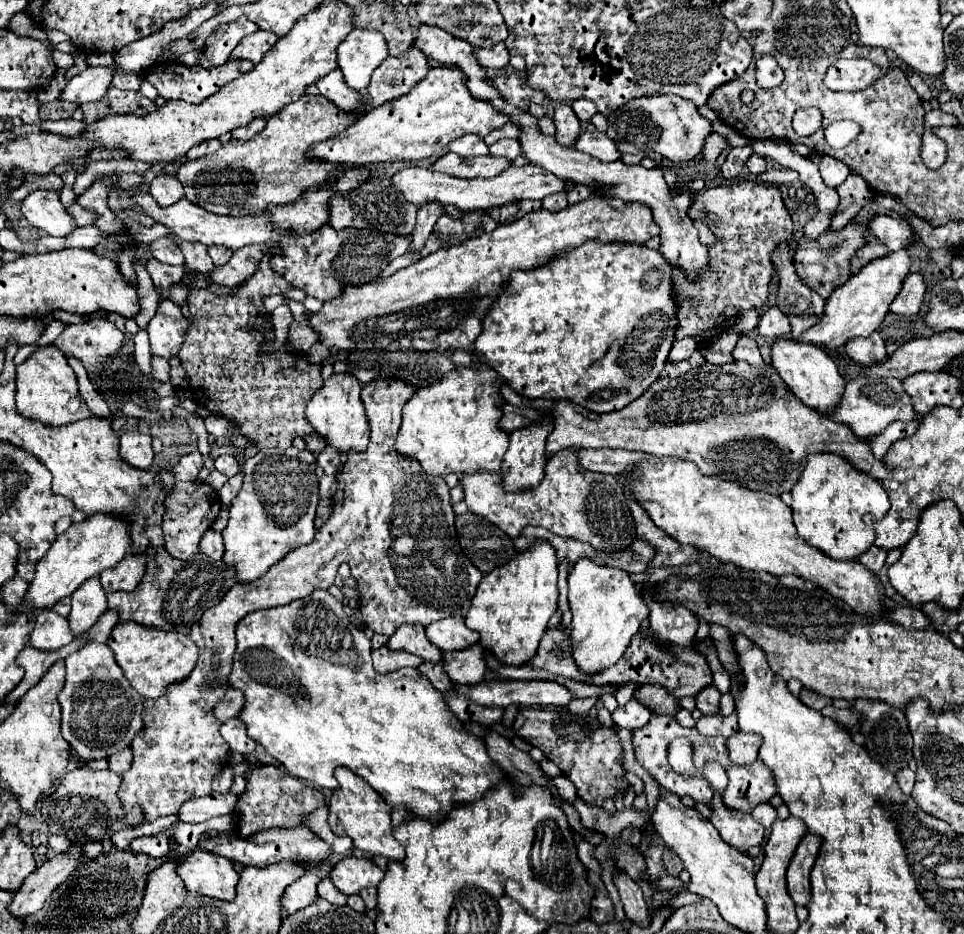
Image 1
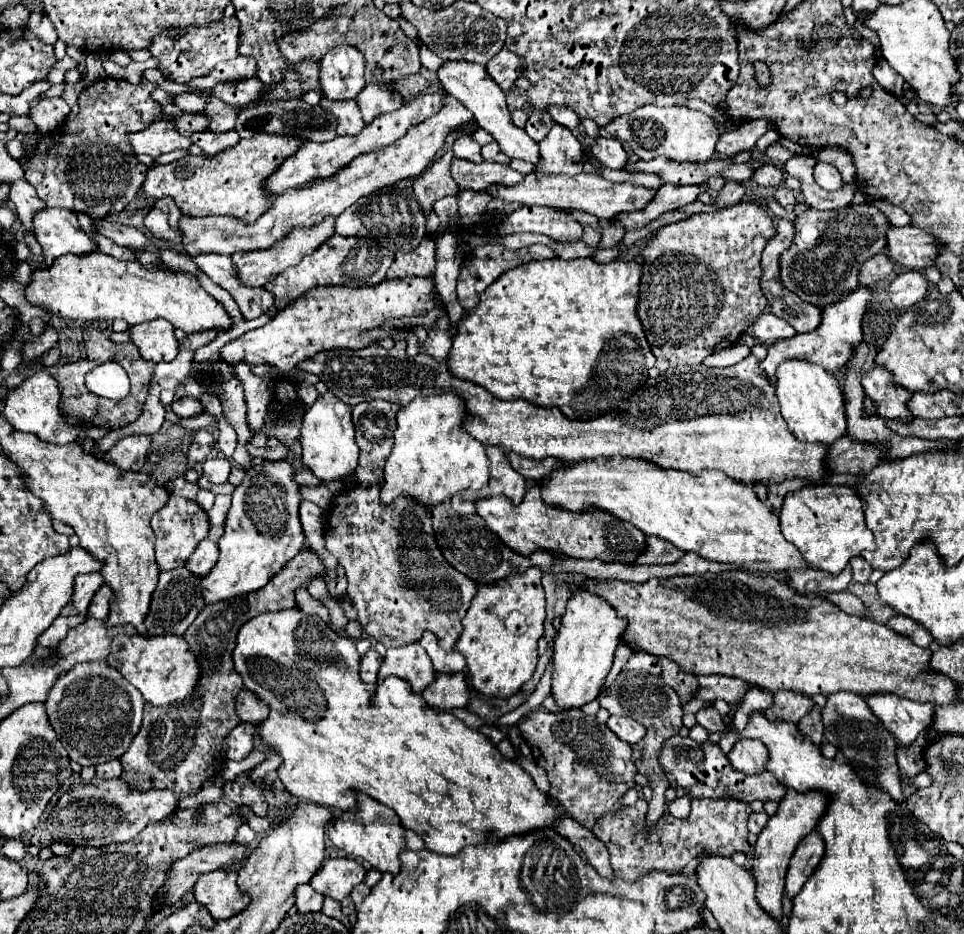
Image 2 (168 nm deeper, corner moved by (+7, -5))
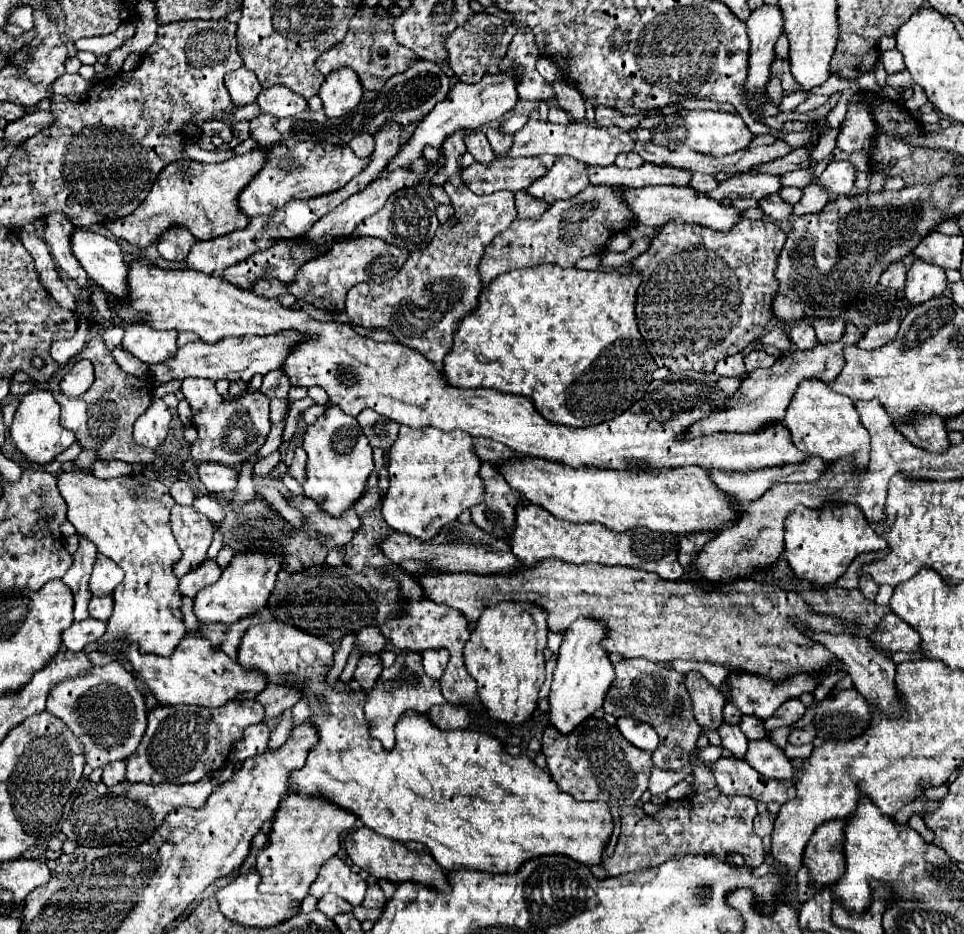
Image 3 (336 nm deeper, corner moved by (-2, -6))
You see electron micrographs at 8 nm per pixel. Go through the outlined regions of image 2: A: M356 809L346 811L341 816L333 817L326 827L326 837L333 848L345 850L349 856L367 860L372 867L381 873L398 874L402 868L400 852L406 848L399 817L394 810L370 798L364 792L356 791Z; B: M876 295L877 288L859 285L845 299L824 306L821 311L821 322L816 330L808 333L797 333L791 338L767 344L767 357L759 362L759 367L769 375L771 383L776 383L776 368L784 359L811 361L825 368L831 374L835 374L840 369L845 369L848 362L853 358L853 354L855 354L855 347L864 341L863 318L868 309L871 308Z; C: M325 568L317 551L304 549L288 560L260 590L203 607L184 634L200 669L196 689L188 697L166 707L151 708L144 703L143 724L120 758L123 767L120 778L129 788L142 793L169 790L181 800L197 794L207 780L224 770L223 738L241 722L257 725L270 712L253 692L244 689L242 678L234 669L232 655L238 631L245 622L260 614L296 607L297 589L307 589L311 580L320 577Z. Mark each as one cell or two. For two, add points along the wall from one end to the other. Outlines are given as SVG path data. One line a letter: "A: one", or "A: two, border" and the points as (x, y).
A: one
B: one
C: two, border (244, 689), (235, 696), (234, 701), (236, 716), (241, 721)

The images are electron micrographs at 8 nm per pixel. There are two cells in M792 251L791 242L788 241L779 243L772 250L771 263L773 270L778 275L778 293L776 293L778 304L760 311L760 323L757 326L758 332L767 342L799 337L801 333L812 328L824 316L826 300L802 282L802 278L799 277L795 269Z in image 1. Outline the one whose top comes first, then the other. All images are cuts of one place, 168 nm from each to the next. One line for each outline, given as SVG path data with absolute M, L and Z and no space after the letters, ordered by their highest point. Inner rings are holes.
M784 241L779 243L775 249L772 250L771 263L773 270L778 275L778 295L777 306L788 317L791 325L791 337L799 337L801 333L812 328L820 318L824 316L825 299L822 299L816 291L807 287L802 282L802 278L796 272L793 260L793 247L791 242Z
M778 306L766 307L760 311L757 330L767 342L791 338L791 325L788 317Z

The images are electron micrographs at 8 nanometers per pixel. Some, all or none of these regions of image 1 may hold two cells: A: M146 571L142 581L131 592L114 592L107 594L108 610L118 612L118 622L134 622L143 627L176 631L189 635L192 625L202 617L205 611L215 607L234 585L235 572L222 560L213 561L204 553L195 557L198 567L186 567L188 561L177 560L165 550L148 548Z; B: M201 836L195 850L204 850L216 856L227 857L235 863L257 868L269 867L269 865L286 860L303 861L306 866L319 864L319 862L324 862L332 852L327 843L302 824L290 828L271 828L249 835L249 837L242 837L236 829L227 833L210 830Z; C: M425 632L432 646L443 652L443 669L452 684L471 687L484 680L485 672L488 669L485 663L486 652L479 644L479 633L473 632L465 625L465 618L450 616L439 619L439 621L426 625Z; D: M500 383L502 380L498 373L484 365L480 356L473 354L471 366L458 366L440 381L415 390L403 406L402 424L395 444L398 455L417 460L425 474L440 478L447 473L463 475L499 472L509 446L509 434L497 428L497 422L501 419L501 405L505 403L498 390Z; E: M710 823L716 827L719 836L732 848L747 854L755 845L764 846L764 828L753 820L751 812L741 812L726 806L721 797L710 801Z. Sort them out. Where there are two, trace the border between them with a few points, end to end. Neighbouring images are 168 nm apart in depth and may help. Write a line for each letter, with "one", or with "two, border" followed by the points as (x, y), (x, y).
A: one
B: one
C: two, border (478, 644), (458, 651), (443, 653)
D: one
E: one

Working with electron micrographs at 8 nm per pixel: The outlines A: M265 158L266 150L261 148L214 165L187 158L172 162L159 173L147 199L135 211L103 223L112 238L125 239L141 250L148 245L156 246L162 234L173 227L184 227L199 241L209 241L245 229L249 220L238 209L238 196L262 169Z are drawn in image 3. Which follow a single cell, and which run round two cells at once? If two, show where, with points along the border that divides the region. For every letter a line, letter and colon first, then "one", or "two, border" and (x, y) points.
A: one

